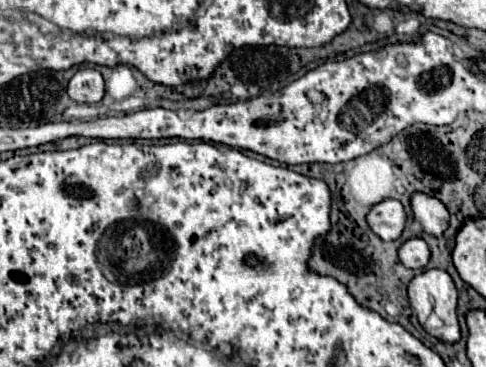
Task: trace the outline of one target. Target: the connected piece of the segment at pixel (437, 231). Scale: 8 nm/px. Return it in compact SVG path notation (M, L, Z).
M413 194L413 214L415 220L421 222L423 230L435 238L443 236L443 232L449 226L449 212L443 206L441 200L437 198L429 198L425 194Z

